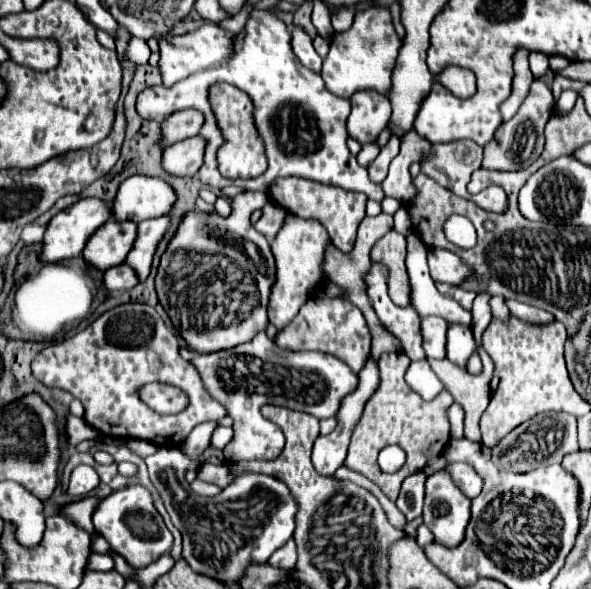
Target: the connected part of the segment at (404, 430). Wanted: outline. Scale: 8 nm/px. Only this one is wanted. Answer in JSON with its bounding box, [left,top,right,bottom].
[345,354,453,502]

